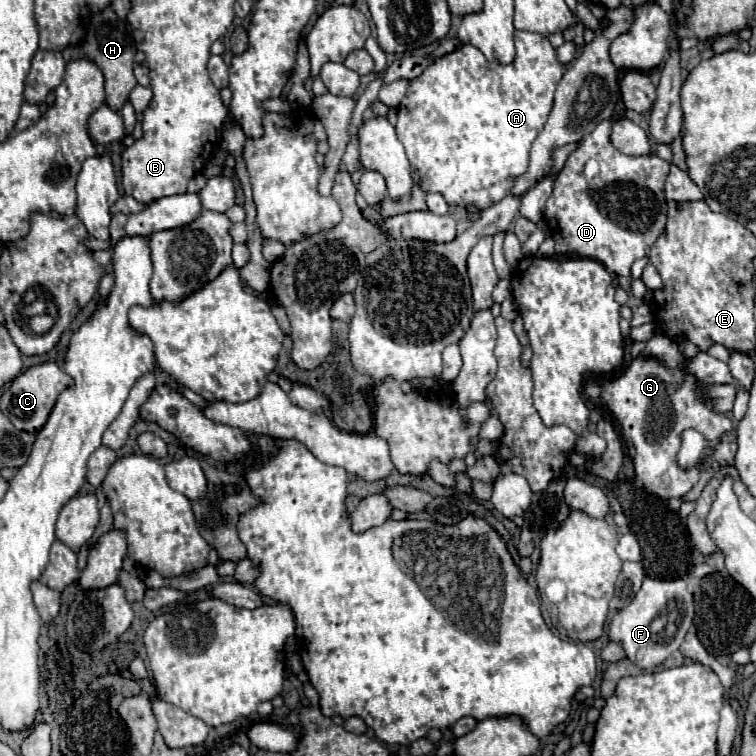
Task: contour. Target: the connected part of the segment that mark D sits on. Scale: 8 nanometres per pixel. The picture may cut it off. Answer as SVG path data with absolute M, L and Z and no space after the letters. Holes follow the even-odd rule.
M604 120L584 136L576 150L568 156L564 168L558 172L554 190L546 200L544 218L556 242L556 254L568 258L592 258L606 266L608 272L616 276L630 276L630 266L634 260L642 258L646 250L654 244L666 224L666 200L664 200L664 182L668 178L670 164L658 154L648 156L626 156L618 152L610 142L610 122ZM594 158L600 164L600 174L592 180L584 178L586 160Z

